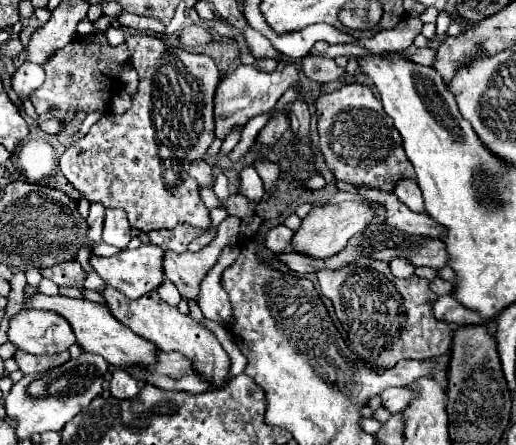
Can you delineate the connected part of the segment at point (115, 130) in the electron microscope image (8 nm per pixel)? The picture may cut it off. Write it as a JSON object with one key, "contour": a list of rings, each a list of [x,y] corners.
{"contour":[[[135,34],[131,38],[127,38],[127,48],[131,52],[131,62],[139,74],[139,86],[137,86],[137,92],[133,96],[133,104],[131,108],[121,114],[121,116],[103,116],[97,124],[91,126],[89,134],[85,138],[81,138],[79,142],[75,142],[73,146],[69,146],[63,156],[59,158],[59,168],[63,172],[63,176],[73,184],[75,190],[79,190],[89,202],[101,202],[105,208],[121,208],[127,212],[127,218],[129,218],[129,224],[133,228],[139,228],[141,232],[149,232],[149,230],[159,230],[159,228],[175,228],[177,224],[189,224],[197,230],[207,230],[209,224],[211,224],[211,216],[209,216],[209,210],[205,208],[201,196],[199,196],[199,184],[195,178],[191,178],[187,174],[189,170],[189,164],[195,160],[195,158],[203,158],[209,144],[213,142],[213,94],[215,94],[215,88],[221,80],[219,76],[219,70],[215,66],[215,62],[205,56],[205,54],[189,54],[187,50],[179,48],[179,46],[173,46],[169,44],[165,38],[159,38],[159,36],[147,36],[147,34]]]}

